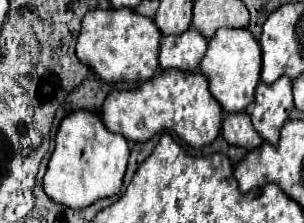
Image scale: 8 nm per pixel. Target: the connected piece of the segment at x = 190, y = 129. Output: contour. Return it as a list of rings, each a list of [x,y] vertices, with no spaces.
[[[163,70],[135,90],[113,90],[103,104],[101,118],[109,132],[117,132],[133,142],[147,142],[157,132],[175,132],[189,146],[201,148],[219,136],[223,108],[211,96],[203,74]]]

